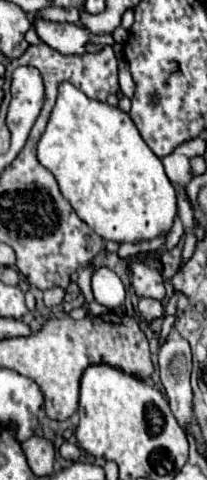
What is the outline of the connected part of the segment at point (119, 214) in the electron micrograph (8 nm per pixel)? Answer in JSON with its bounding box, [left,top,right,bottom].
[38,81,176,241]

